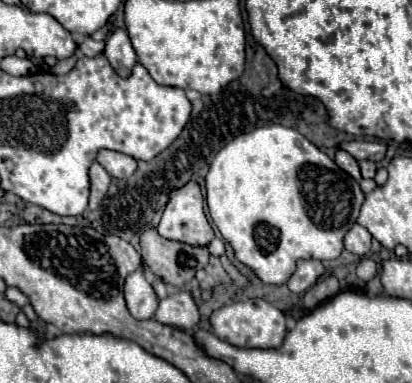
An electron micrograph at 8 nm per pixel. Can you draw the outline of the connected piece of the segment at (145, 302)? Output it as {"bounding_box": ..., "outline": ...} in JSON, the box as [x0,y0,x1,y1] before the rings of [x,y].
{"bounding_box":[125,271,159,319],"outline":[[[135,271],[125,279],[125,301],[129,313],[135,319],[151,319],[157,309],[159,297],[155,295],[153,287],[147,283],[143,273]]]}

